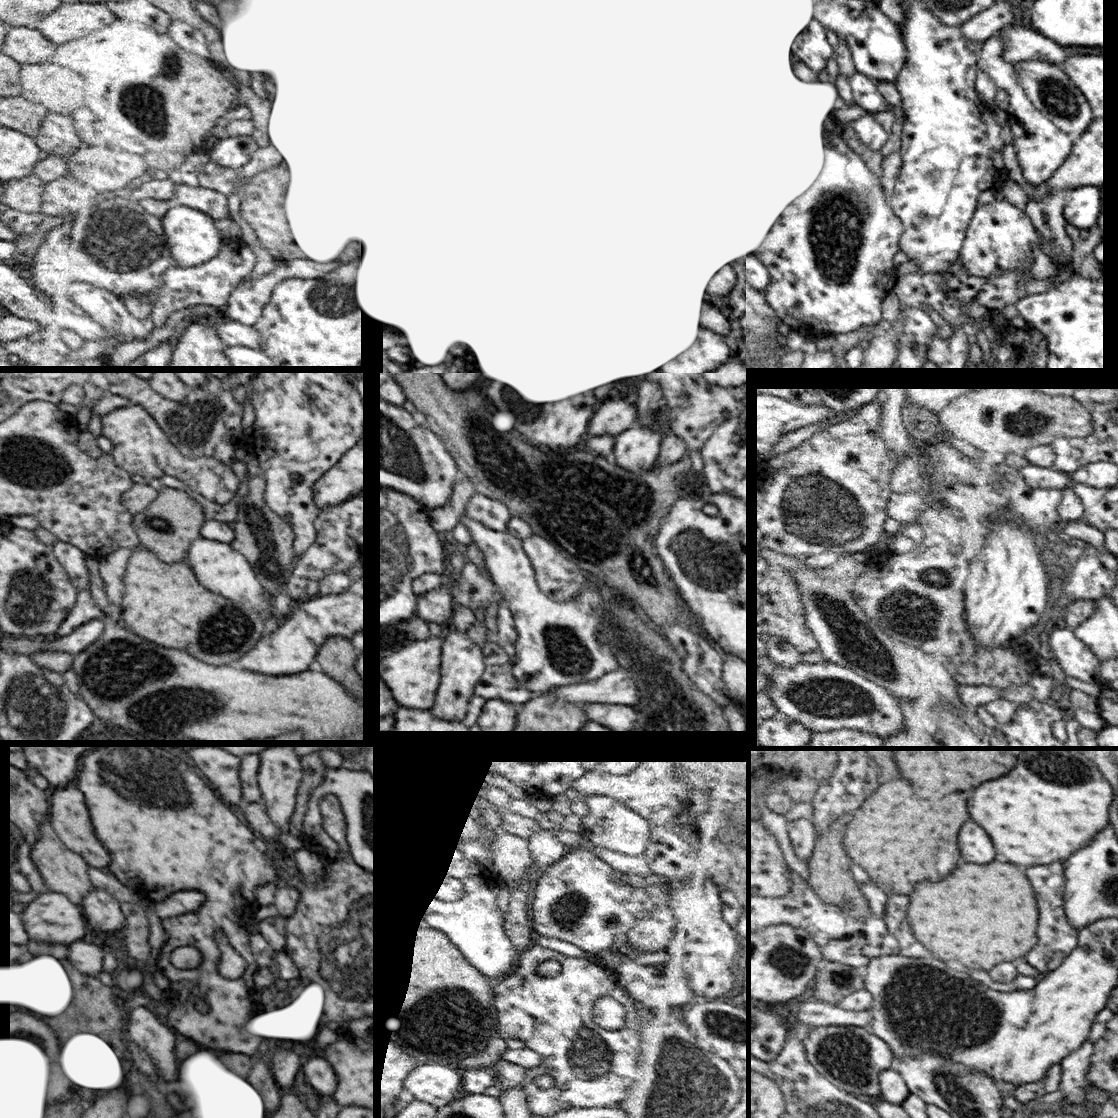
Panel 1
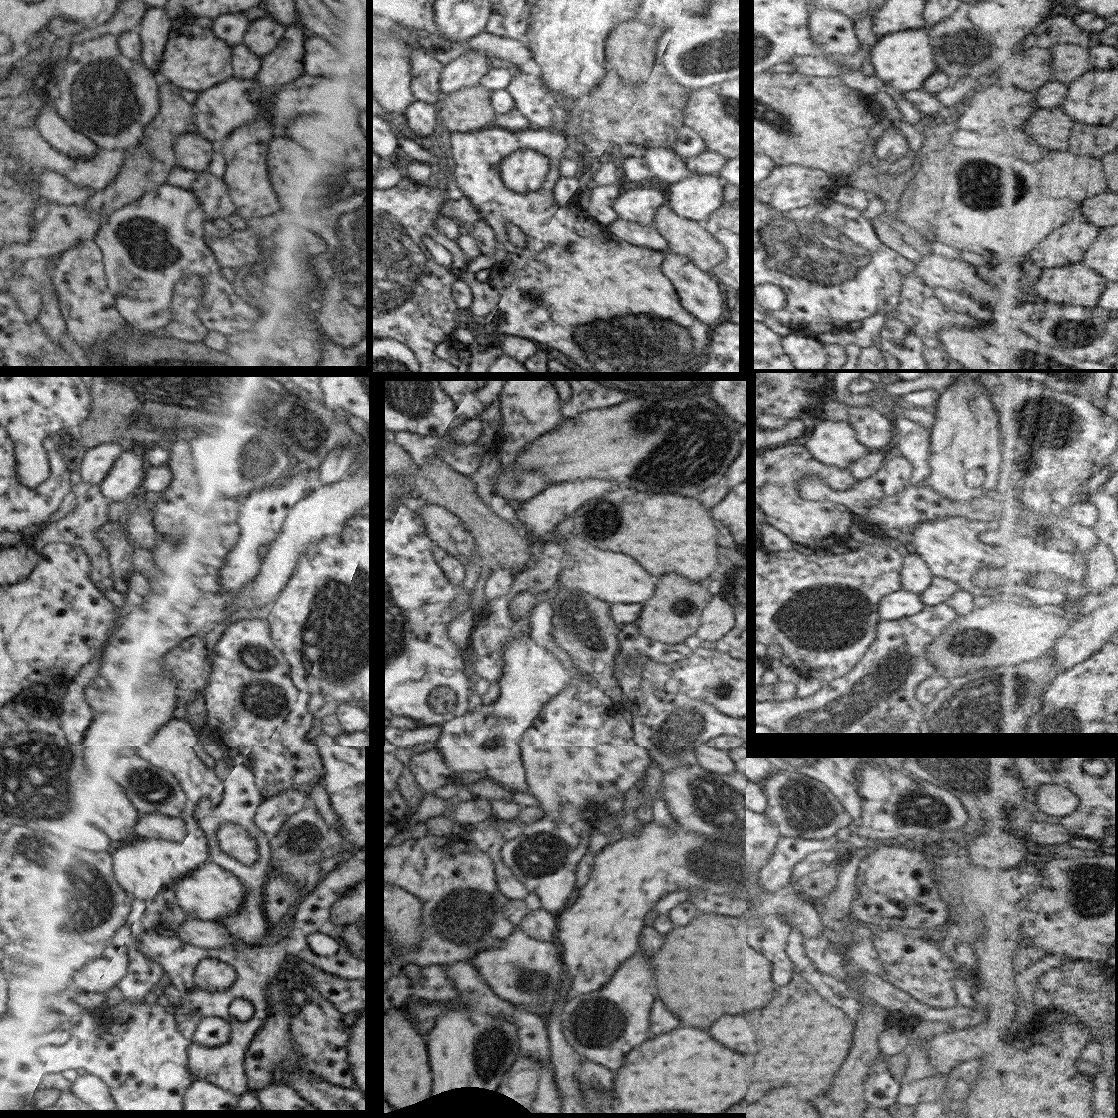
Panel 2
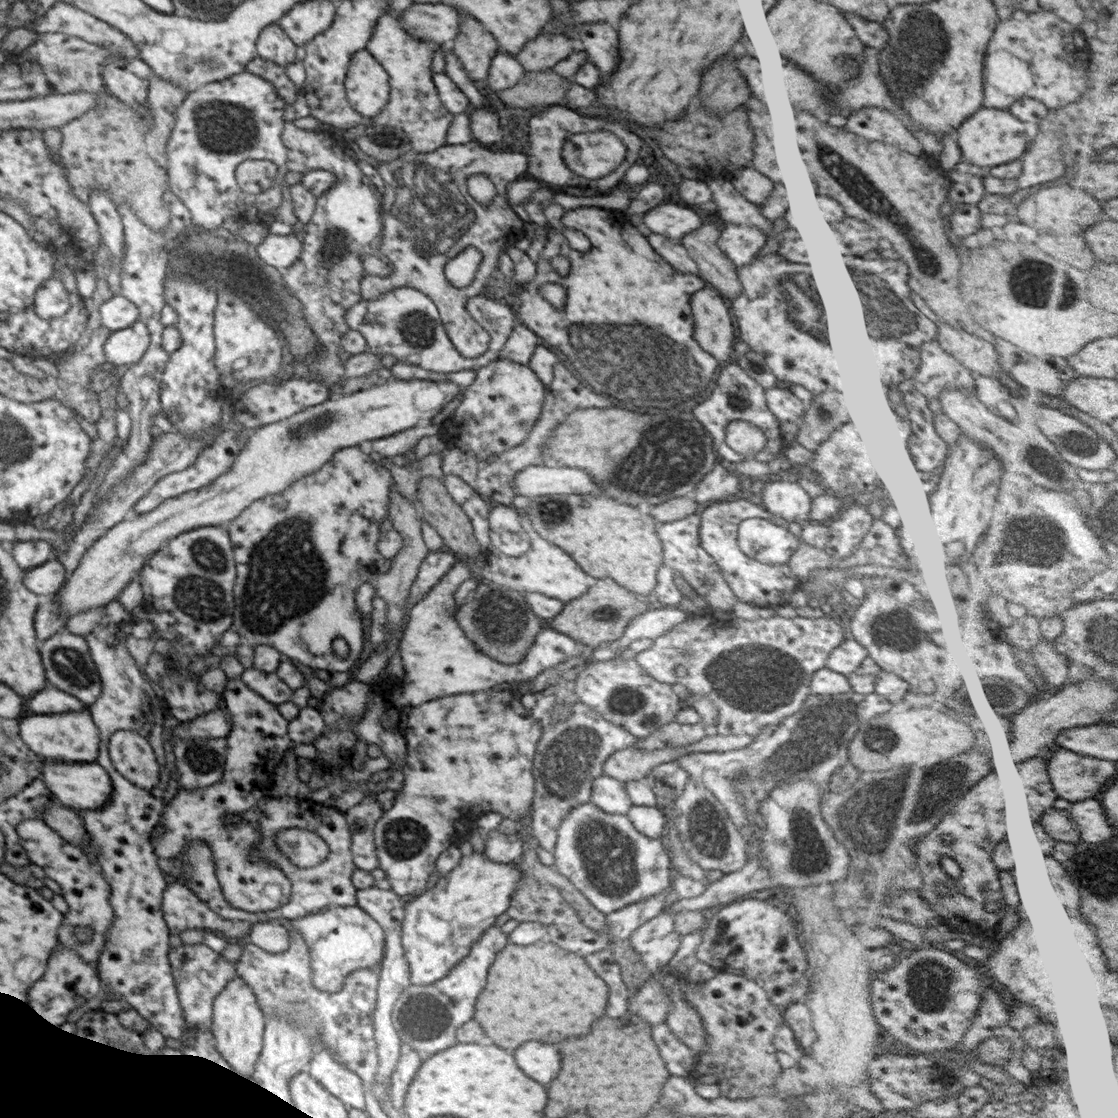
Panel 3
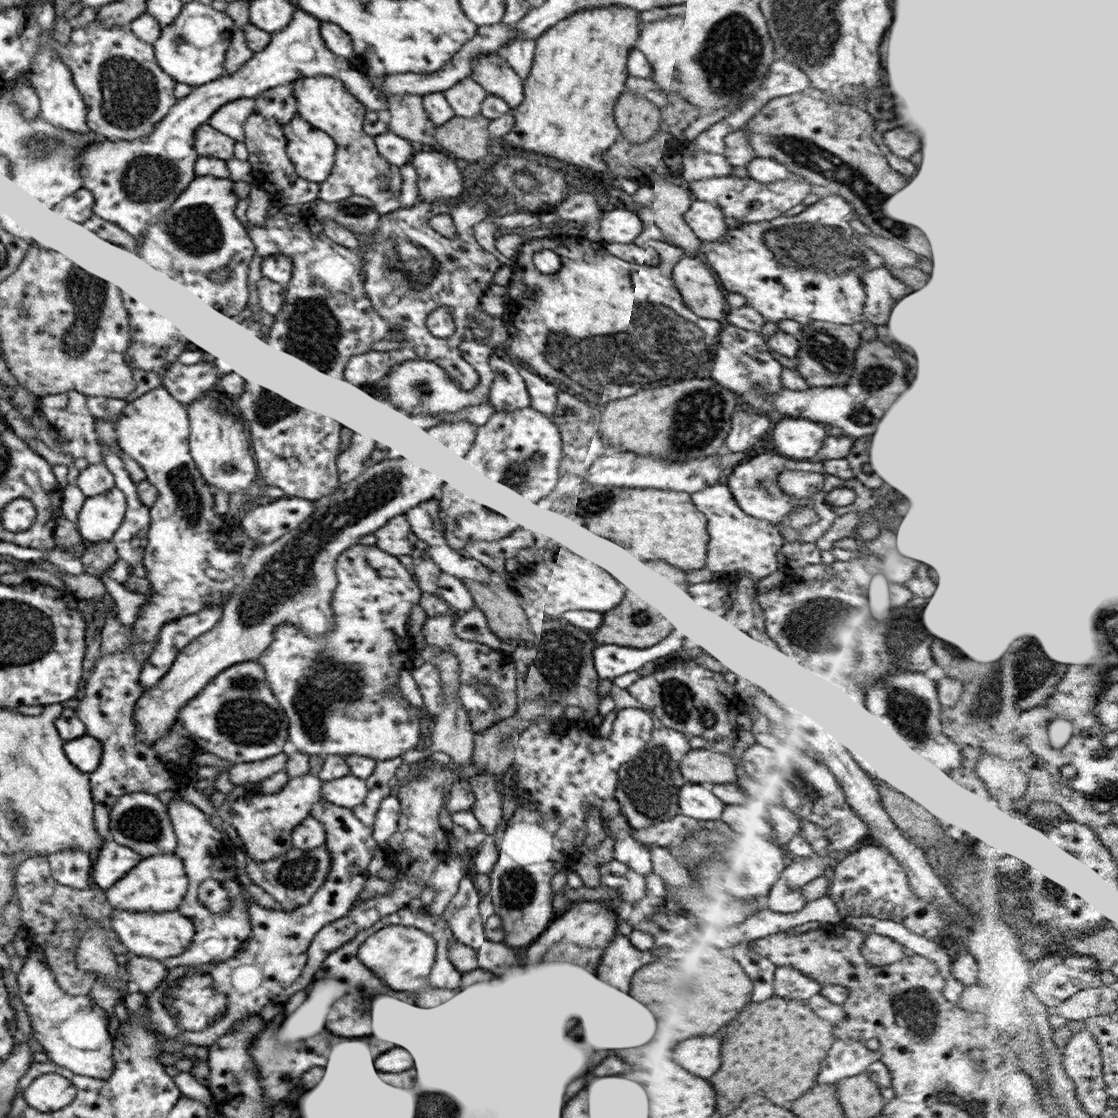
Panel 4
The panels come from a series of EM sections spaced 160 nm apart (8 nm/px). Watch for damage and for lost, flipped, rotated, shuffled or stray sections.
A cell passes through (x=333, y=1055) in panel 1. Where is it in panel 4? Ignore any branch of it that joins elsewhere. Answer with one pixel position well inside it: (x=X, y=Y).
(x=359, y=170)

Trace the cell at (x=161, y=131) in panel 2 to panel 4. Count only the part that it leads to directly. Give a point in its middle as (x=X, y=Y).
(x=60, y=321)

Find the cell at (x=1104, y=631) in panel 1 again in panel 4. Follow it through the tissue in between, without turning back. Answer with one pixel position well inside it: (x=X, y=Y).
(x=798, y=439)

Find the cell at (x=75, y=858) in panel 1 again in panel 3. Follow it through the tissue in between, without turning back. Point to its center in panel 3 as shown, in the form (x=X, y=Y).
(x=714, y=268)

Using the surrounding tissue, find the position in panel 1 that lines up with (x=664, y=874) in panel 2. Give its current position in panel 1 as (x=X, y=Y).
(x=1012, y=1017)

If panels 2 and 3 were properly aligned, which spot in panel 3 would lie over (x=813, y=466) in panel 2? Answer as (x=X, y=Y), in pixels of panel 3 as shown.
(x=771, y=531)

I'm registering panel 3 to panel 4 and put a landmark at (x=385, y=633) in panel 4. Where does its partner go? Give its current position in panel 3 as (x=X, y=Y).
(x=346, y=544)

